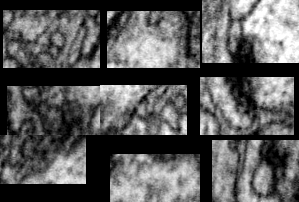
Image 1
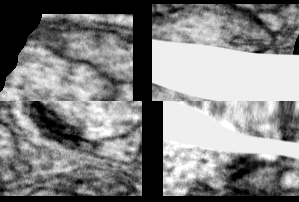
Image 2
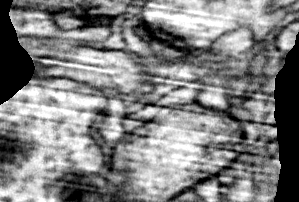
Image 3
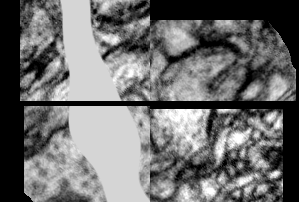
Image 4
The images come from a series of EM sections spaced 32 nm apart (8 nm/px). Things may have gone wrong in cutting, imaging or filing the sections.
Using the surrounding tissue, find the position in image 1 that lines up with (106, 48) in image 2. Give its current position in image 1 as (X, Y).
(224, 158)

